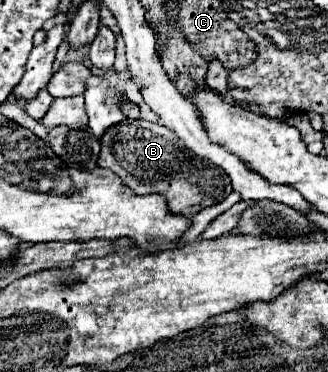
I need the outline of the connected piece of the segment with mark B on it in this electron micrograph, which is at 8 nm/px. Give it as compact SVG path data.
M143 120L121 122L101 136L99 166L115 172L119 178L123 178L125 186L137 194L163 194L169 202L169 208L175 214L185 216L223 202L233 190L229 176L219 166L197 158L197 154L191 154L187 148L183 148L175 134L165 130L165 126Z

